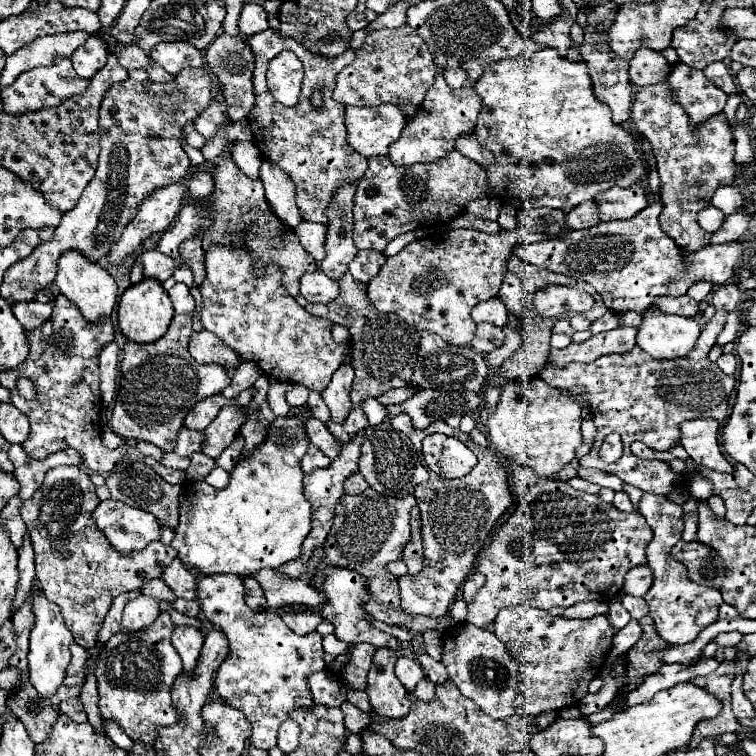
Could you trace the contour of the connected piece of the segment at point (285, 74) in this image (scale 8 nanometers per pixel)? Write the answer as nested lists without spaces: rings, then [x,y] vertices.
[[[289,50],[281,52],[269,62],[269,68],[267,68],[269,92],[275,96],[277,88],[287,88],[287,106],[295,106],[301,94],[301,84],[303,84],[301,76],[305,76],[305,70],[299,58]]]

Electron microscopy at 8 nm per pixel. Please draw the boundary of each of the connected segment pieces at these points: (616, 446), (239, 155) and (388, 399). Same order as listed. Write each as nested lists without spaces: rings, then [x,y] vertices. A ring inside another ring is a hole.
[[[613,432],[605,438],[600,448],[599,456],[607,464],[612,464],[622,456],[622,452],[623,446],[621,437],[619,434]]]
[[[235,140],[231,148],[231,156],[235,164],[249,176],[257,178],[259,176],[259,166],[261,166],[261,152],[257,152],[257,146],[247,140]]]
[[[405,386],[405,388],[397,388],[397,390],[389,390],[385,394],[381,394],[377,400],[381,400],[383,404],[401,404],[407,398],[411,398],[415,394],[413,386]]]

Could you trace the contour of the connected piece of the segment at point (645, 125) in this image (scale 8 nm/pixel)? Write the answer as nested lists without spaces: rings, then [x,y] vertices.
[[[665,78],[661,84],[645,86],[639,90],[639,94],[635,94],[635,100],[631,106],[631,122],[635,124],[637,134],[643,136],[653,146],[653,154],[657,160],[657,172],[661,178],[661,202],[665,204],[661,218],[659,218],[661,228],[687,252],[699,250],[701,246],[709,244],[711,234],[699,226],[697,212],[711,204],[711,196],[713,196],[717,186],[731,184],[735,178],[735,162],[733,162],[735,142],[733,142],[733,134],[731,134],[725,112],[713,114],[709,120],[693,126],[689,120],[689,114],[681,108],[681,104],[675,102],[675,96],[673,96],[669,82]]]

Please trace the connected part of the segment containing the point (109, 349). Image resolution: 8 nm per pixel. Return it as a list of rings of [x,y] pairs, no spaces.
[[[115,342],[107,344],[101,350],[99,364],[101,364],[101,394],[103,394],[103,404],[107,406],[115,396],[117,374],[119,374],[119,348]]]

